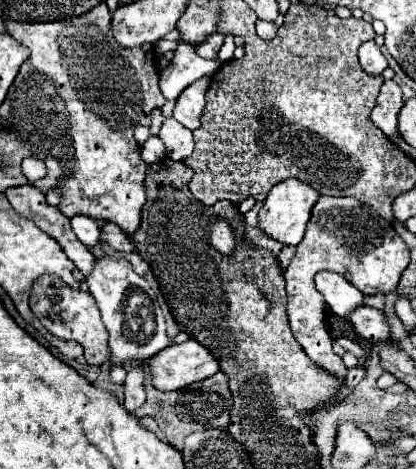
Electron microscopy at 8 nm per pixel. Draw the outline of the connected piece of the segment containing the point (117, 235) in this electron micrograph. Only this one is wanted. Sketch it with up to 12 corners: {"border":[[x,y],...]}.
{"border":[[116,224],[102,226],[102,242],[118,252],[136,250],[134,240]]}

